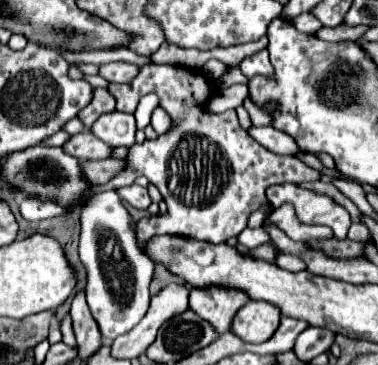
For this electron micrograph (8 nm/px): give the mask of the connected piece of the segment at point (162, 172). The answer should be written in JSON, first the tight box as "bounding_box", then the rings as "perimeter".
{"bounding_box":[86,65,322,249],"perimeter":[[[146,65],[140,69],[138,77],[134,77],[132,83],[128,83],[128,85],[112,83],[110,85],[110,93],[116,99],[116,111],[134,114],[138,101],[144,95],[156,93],[160,97],[160,107],[164,107],[176,121],[174,129],[170,133],[158,137],[156,141],[144,141],[144,145],[132,145],[130,153],[128,153],[128,169],[124,169],[124,173],[120,173],[120,177],[114,177],[108,185],[93,185],[86,191],[86,196],[90,196],[97,192],[110,190],[110,187],[130,186],[140,175],[144,175],[152,185],[158,187],[158,191],[164,195],[164,201],[168,205],[168,215],[156,215],[156,217],[148,217],[148,219],[142,219],[136,223],[136,237],[138,237],[140,249],[144,249],[146,241],[152,235],[164,235],[164,233],[194,237],[194,239],[212,241],[212,243],[226,243],[228,239],[236,237],[236,235],[232,235],[232,227],[246,227],[248,215],[252,211],[256,211],[262,203],[266,203],[266,195],[264,195],[266,187],[282,183],[282,181],[284,183],[318,181],[322,177],[320,171],[306,167],[296,157],[276,155],[276,153],[264,149],[260,143],[256,143],[240,127],[234,109],[218,113],[218,115],[210,113],[206,109],[206,101],[212,97],[214,91],[216,91],[214,81],[206,79],[202,73],[172,67],[172,65]]]}

